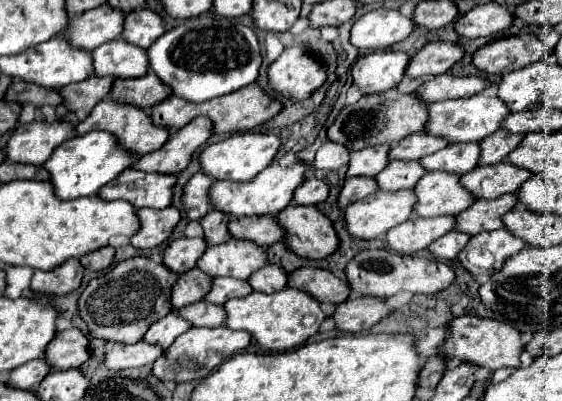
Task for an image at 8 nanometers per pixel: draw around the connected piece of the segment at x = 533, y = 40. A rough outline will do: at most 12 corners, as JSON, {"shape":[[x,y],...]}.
{"shape":[[533,34],[493,40],[473,63],[503,75],[545,57]]}

